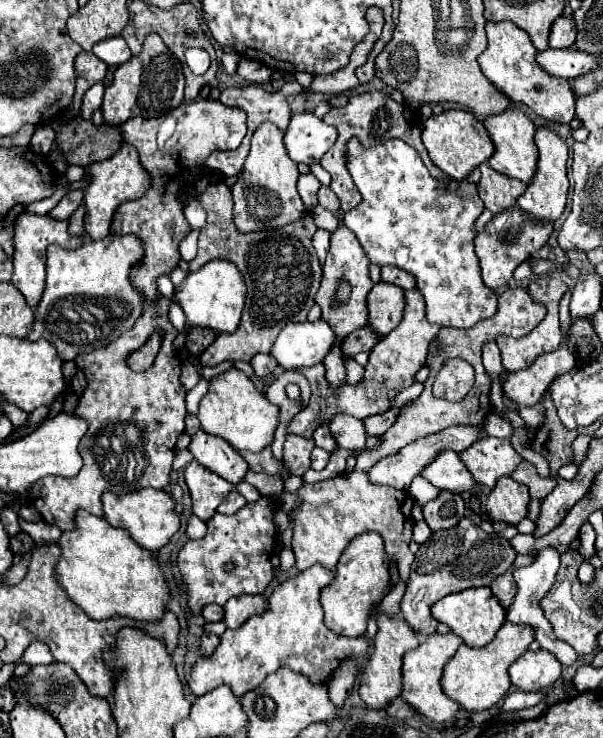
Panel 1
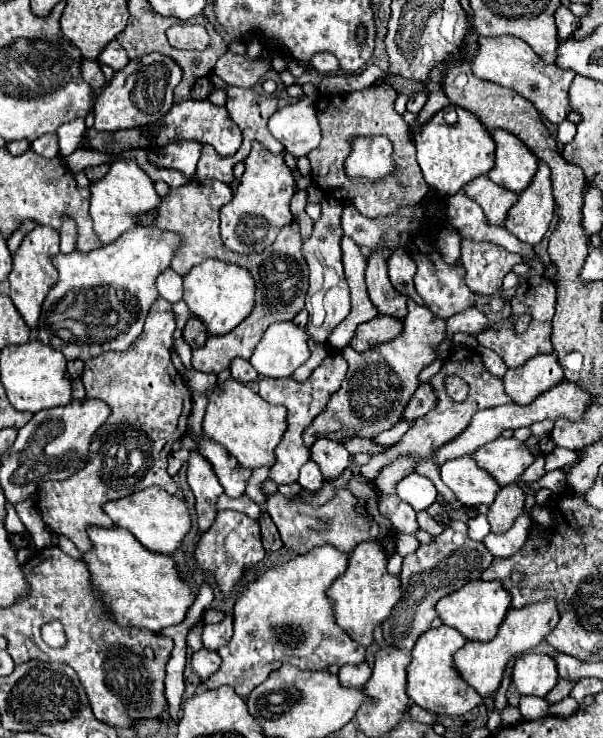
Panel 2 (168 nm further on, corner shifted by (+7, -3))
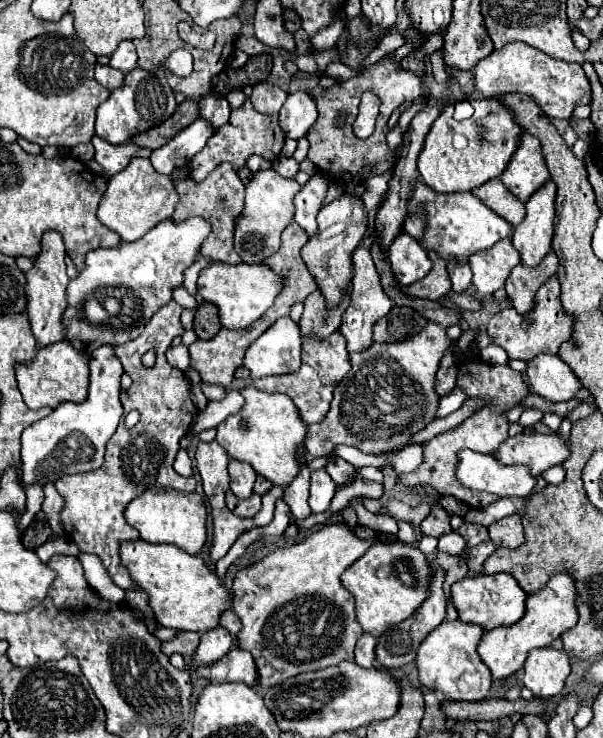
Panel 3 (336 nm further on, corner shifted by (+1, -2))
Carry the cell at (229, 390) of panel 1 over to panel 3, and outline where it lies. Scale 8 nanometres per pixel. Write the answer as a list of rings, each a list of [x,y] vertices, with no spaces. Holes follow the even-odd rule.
[[[248,385],[240,389],[244,405],[238,413],[226,417],[216,429],[216,441],[228,451],[230,457],[250,463],[258,475],[266,477],[274,485],[290,485],[290,481],[300,471],[294,459],[294,451],[302,445],[306,435],[306,423],[300,419],[294,401],[282,393],[262,393]]]

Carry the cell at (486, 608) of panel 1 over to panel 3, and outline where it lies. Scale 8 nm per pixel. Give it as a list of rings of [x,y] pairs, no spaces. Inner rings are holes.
[[[508,573],[466,577],[452,585],[452,603],[460,619],[466,623],[480,625],[484,631],[514,625],[524,615],[524,601],[526,601],[526,593],[520,589],[516,579],[512,579],[512,575]]]

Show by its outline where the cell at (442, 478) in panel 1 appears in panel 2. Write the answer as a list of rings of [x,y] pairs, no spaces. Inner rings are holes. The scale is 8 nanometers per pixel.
[[[462,456],[442,464],[442,482],[466,506],[492,504],[502,488],[472,456]]]

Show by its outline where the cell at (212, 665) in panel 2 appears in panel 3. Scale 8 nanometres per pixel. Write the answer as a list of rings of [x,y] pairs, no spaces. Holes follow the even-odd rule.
[[[232,647],[220,661],[212,665],[198,667],[198,675],[208,679],[210,683],[232,683],[232,681],[244,681],[250,687],[256,687],[256,665],[248,651],[240,651]]]

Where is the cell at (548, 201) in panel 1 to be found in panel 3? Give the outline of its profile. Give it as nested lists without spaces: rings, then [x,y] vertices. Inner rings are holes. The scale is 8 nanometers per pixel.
[[[548,179],[526,201],[526,217],[520,225],[514,227],[512,243],[520,251],[524,265],[538,265],[552,249],[550,245],[554,233],[554,197],[556,185],[552,179]]]

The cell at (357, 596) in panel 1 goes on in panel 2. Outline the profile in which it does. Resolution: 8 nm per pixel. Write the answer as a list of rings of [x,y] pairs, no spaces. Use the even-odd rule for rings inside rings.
[[[360,542],[350,554],[346,572],[334,580],[328,592],[334,600],[334,618],[338,626],[362,646],[370,646],[374,642],[374,628],[390,616],[394,604],[400,600],[402,584],[386,570],[386,564],[386,552],[378,542]]]

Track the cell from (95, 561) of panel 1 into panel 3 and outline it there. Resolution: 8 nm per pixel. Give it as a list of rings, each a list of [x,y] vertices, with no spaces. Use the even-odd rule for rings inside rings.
[[[142,539],[122,541],[120,559],[134,585],[148,595],[148,605],[162,627],[204,633],[214,629],[220,613],[230,607],[232,593],[220,583],[214,569],[210,569],[200,557],[192,557],[176,545],[152,545]]]

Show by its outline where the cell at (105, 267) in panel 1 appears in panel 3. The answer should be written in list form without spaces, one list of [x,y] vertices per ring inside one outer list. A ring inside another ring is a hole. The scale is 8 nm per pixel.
[[[192,217],[182,223],[174,223],[168,219],[152,227],[138,241],[120,241],[112,249],[88,251],[84,259],[84,269],[68,283],[68,307],[62,315],[62,325],[66,331],[64,339],[80,353],[88,353],[90,347],[96,349],[104,343],[118,347],[134,341],[142,333],[148,319],[172,299],[172,287],[182,285],[184,269],[188,269],[196,261],[200,243],[208,237],[208,233],[210,223],[206,219]],[[100,289],[106,289],[106,295],[110,295],[112,291],[112,297],[116,297],[120,303],[120,311],[112,315],[112,327],[90,323],[82,309],[88,295],[96,293],[94,297],[98,297],[100,303],[104,301],[104,295],[98,295]]]

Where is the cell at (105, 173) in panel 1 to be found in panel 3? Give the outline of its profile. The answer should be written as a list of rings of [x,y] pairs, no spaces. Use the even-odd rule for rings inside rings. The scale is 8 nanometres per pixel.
[[[136,157],[128,163],[124,171],[110,177],[106,193],[98,207],[98,219],[110,231],[118,233],[122,241],[136,241],[142,235],[146,235],[152,225],[170,219],[176,203],[178,203],[178,195],[172,179],[156,173],[150,159]]]

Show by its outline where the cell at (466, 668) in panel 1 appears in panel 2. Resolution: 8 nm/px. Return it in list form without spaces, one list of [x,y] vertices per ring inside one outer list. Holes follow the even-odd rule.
[[[542,600],[542,602],[528,604],[524,608],[510,608],[498,634],[494,636],[494,640],[468,642],[468,644],[464,644],[462,650],[458,650],[454,654],[456,668],[480,696],[490,696],[498,690],[510,658],[534,650],[544,640],[544,636],[554,630],[558,620],[560,620],[560,614],[556,608],[556,600]]]

